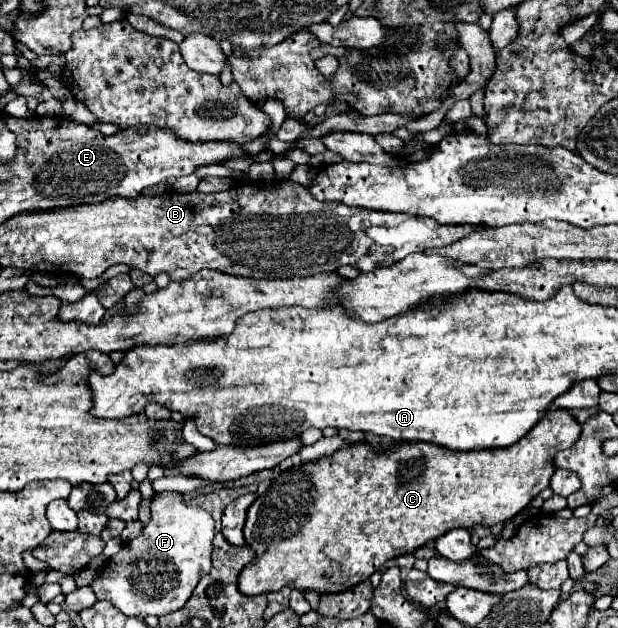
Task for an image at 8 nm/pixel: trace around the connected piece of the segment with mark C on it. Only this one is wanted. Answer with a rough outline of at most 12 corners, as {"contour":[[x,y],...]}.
{"contour":[[580,438],[358,442],[248,508],[248,596],[342,592],[456,526],[494,526]]}

